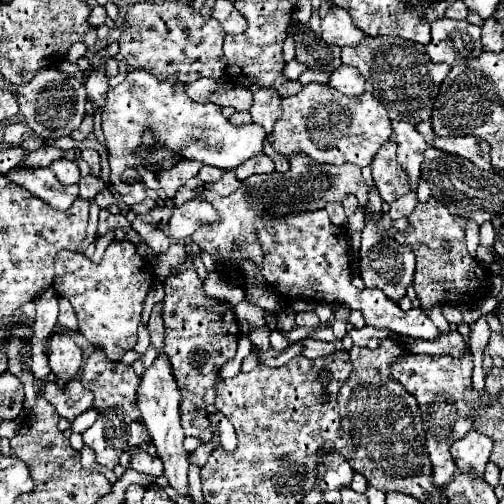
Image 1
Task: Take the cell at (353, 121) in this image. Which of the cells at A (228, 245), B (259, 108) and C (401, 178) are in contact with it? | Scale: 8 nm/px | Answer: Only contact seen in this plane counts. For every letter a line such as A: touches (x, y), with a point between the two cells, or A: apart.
A: touches (337, 164)
B: touches (279, 116)
C: touches (379, 150)

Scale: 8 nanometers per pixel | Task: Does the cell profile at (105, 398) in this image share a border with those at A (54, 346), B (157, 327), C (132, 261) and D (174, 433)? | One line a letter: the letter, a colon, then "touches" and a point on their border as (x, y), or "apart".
A: touches (81, 366)
B: apart
C: touches (105, 354)
D: touches (140, 410)

